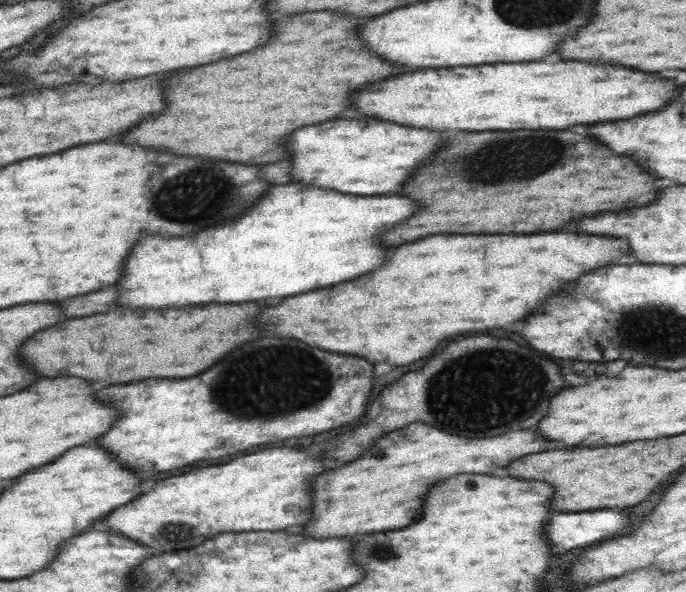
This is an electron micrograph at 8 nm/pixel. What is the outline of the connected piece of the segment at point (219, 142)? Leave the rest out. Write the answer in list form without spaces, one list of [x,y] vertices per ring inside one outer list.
[[[307,12],[291,18],[281,18],[275,22],[273,28],[275,34],[269,38],[265,46],[259,46],[257,50],[221,62],[213,62],[207,66],[199,66],[187,72],[177,72],[175,76],[167,78],[165,86],[167,110],[163,110],[163,114],[159,114],[157,118],[137,124],[139,130],[137,128],[129,130],[127,134],[121,136],[121,142],[139,144],[145,148],[151,146],[159,150],[169,150],[171,154],[217,158],[243,164],[264,165],[275,160],[285,160],[287,152],[283,148],[283,142],[289,138],[293,130],[335,118],[337,114],[349,108],[349,96],[353,92],[383,78],[399,74],[397,64],[381,60],[359,42],[357,24],[353,24],[353,18],[347,14]]]

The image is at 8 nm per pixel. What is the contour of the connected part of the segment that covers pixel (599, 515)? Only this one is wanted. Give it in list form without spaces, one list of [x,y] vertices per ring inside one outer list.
[[[591,510],[577,514],[553,514],[545,524],[545,536],[553,554],[583,550],[595,542],[603,542],[623,528],[629,528],[627,516],[615,510]]]

